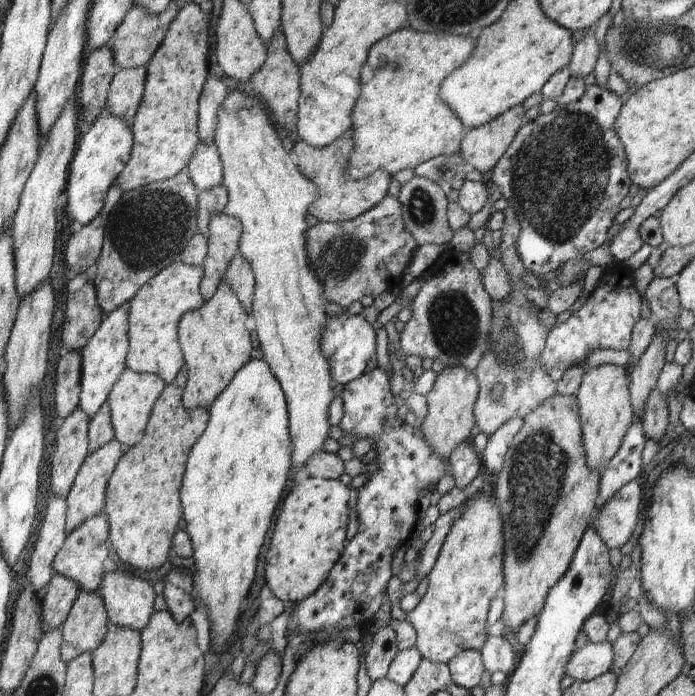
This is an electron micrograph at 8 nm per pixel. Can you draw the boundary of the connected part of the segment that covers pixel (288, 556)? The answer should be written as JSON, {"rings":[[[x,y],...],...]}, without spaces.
{"rings":[[[302,476],[297,480],[296,485],[282,502],[282,510],[274,524],[274,532],[265,555],[265,580],[274,597],[297,604],[313,595],[327,581],[332,567],[345,549],[346,526],[350,514],[348,509],[350,491],[338,479]]]}

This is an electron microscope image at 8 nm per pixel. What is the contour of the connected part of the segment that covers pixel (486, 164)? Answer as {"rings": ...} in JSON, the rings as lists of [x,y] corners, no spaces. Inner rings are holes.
{"rings":[[[517,104],[494,120],[470,129],[460,148],[467,168],[479,170],[487,177],[525,124],[525,112],[523,104]]]}

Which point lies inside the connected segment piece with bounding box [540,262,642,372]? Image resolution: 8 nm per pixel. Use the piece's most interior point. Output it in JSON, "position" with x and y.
{"position":[599,333]}

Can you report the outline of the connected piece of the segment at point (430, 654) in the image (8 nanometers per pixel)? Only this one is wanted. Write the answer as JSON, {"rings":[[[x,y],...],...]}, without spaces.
{"rings":[[[482,492],[479,495],[474,495],[471,499],[468,499],[463,506],[464,510],[455,518],[451,529],[448,531],[446,538],[443,540],[440,552],[438,553],[436,562],[432,567],[432,570],[427,574],[428,577],[428,588],[423,598],[416,603],[416,607],[407,613],[406,620],[412,623],[412,626],[417,632],[416,648],[420,651],[420,654],[424,659],[428,659],[434,662],[446,663],[456,656],[456,653],[462,652],[463,650],[477,650],[481,651],[484,641],[487,639],[488,633],[486,634],[486,617],[488,614],[488,608],[490,602],[495,597],[501,596],[504,592],[504,573],[503,573],[503,562],[504,562],[504,537],[503,537],[503,520],[502,515],[499,511],[499,505],[496,501],[491,499],[492,496],[486,495]]]}

